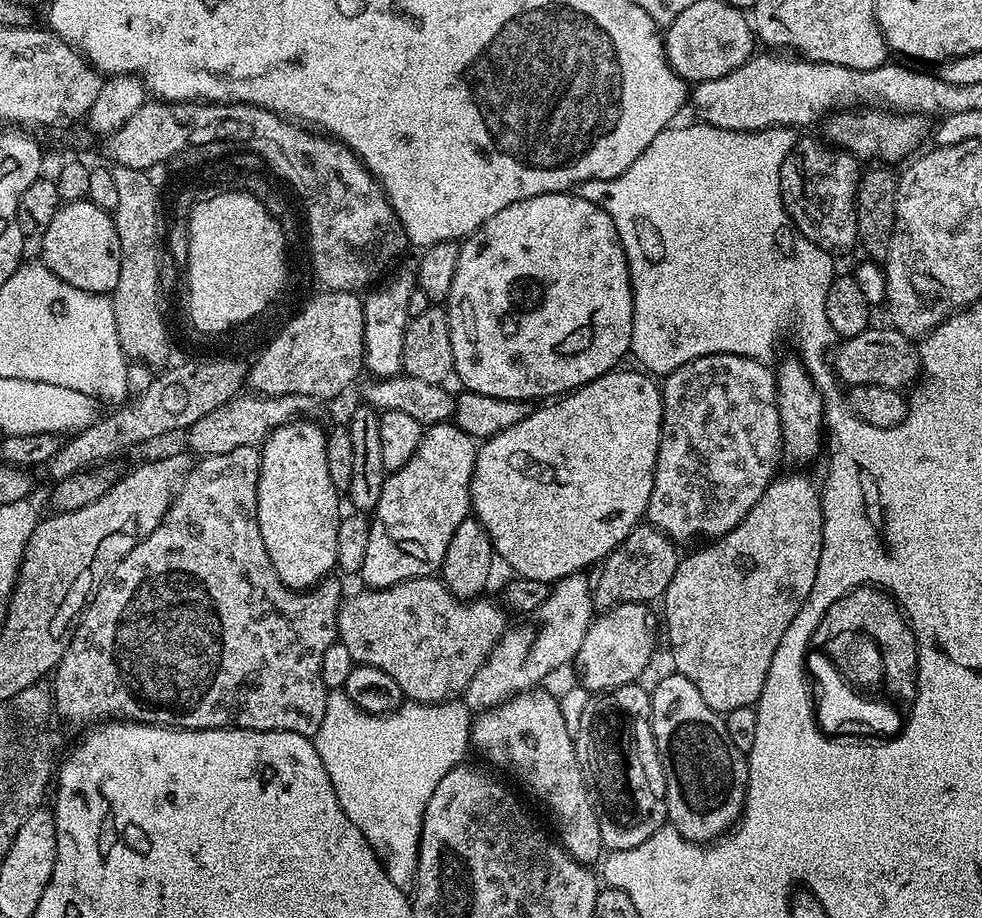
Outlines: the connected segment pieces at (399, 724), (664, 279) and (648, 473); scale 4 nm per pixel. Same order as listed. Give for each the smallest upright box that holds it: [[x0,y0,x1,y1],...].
[[314,690,473,890],[575,122,838,378],[471,370,664,585]]

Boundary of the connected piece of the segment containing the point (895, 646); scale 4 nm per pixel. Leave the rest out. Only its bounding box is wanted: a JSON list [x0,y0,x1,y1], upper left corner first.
[812,586,918,698]

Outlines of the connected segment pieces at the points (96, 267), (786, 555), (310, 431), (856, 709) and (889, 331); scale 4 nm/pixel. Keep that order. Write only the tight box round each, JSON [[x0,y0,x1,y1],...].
[[39,200,119,294],[662,476,824,714],[258,418,342,590],[805,650,902,738],[832,326,921,389]]

